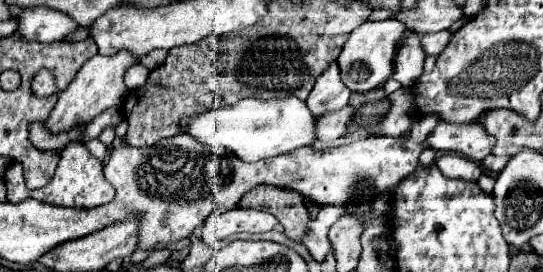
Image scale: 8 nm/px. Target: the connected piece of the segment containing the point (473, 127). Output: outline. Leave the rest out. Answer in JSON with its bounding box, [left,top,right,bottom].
[424,121,492,163]

